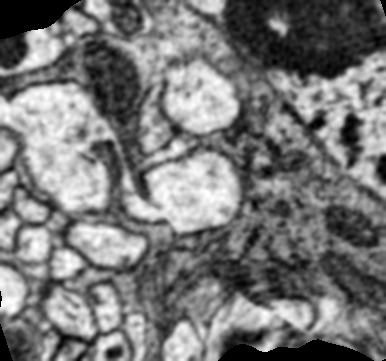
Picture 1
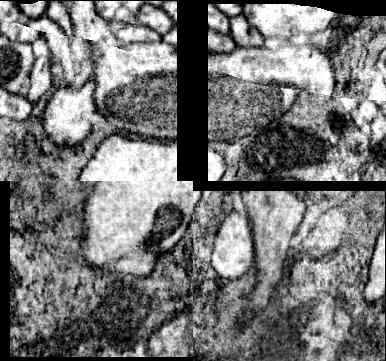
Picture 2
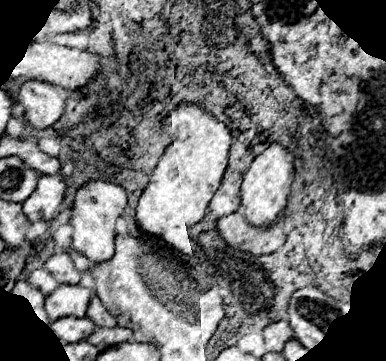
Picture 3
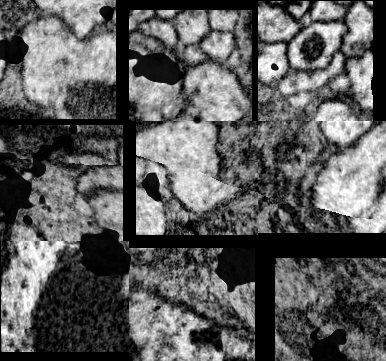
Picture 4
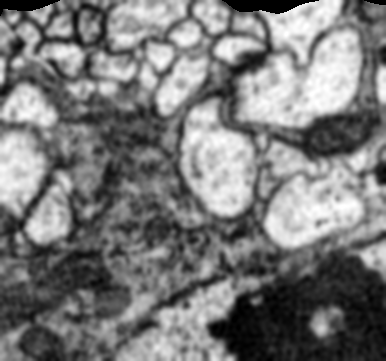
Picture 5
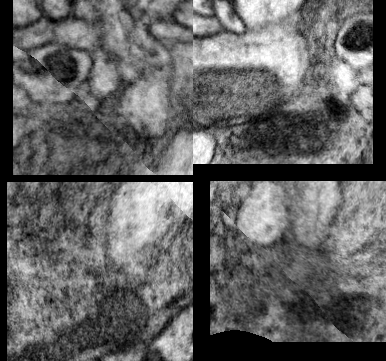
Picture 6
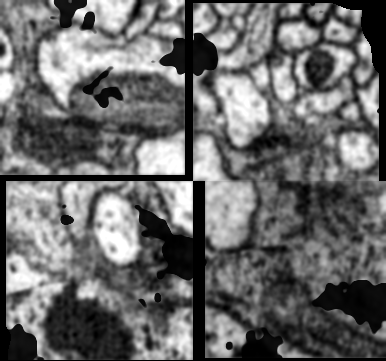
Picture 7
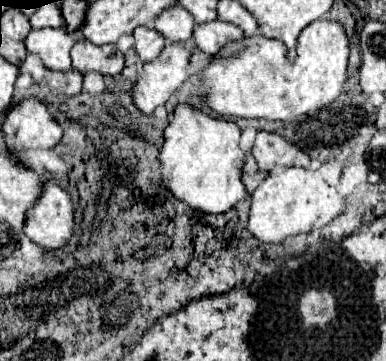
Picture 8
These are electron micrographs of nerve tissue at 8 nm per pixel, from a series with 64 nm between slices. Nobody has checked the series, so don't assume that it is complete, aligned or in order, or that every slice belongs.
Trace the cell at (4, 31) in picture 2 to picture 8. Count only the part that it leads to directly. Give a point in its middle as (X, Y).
(116, 15)

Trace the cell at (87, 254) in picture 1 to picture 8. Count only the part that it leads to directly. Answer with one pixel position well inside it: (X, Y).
(156, 83)

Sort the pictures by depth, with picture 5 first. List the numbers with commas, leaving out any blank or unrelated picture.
5, 8, 1, 4, 3, 7, 6, 2

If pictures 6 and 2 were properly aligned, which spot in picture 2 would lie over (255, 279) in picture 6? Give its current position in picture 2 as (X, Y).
(240, 323)

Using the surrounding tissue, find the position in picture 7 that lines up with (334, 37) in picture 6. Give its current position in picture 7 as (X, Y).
(13, 44)

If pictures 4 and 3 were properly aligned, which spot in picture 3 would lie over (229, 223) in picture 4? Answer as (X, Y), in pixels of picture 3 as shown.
(207, 103)

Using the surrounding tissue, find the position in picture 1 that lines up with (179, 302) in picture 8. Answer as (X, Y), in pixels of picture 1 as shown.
(324, 163)

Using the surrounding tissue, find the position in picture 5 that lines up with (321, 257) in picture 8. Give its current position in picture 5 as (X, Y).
(330, 268)

